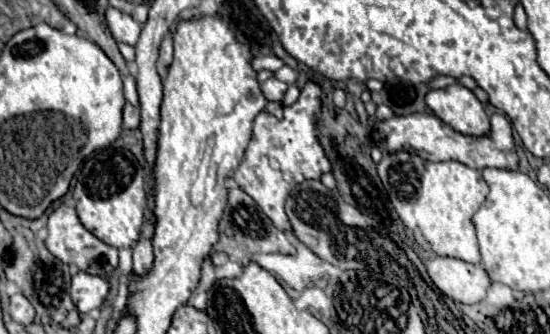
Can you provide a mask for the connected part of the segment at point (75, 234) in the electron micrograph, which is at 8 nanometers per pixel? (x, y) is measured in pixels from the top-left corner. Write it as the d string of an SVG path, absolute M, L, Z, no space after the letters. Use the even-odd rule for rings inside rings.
M59 206L47 222L47 238L45 238L45 246L47 250L61 260L63 264L75 264L81 272L93 274L93 276L103 276L107 278L109 274L113 274L113 270L117 268L117 248L107 246L105 242L101 242L99 238L95 238L77 218L75 208L71 206Z

